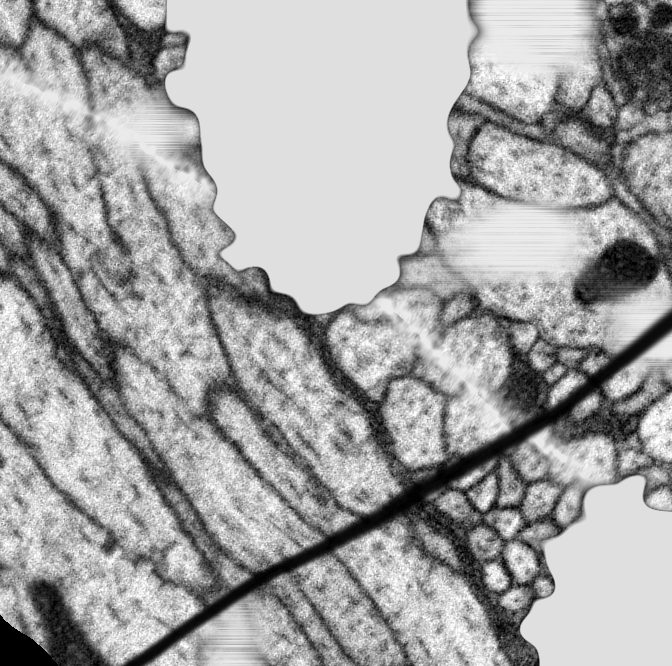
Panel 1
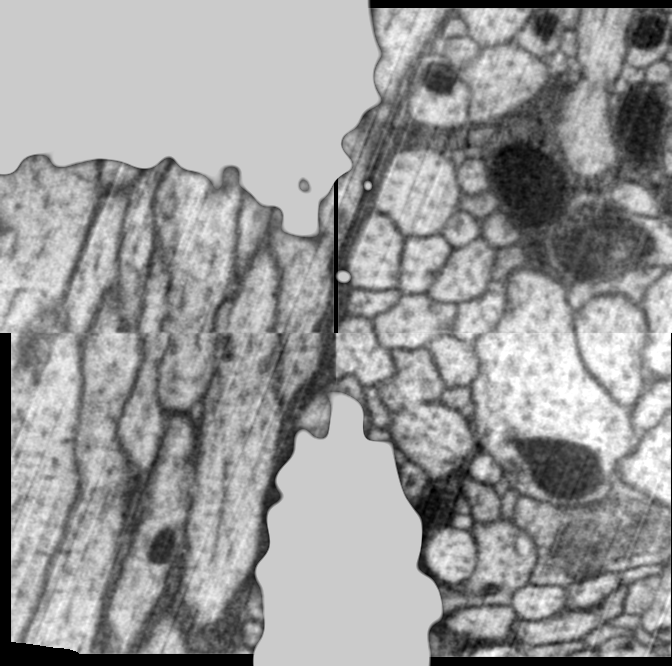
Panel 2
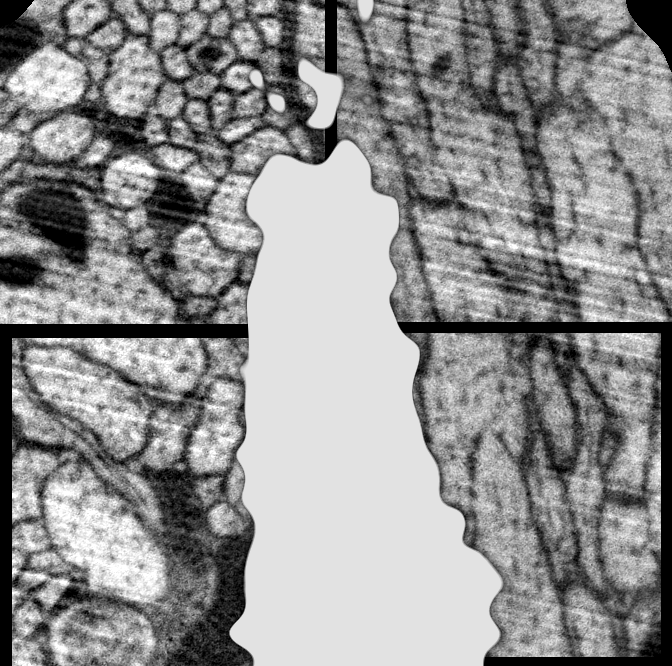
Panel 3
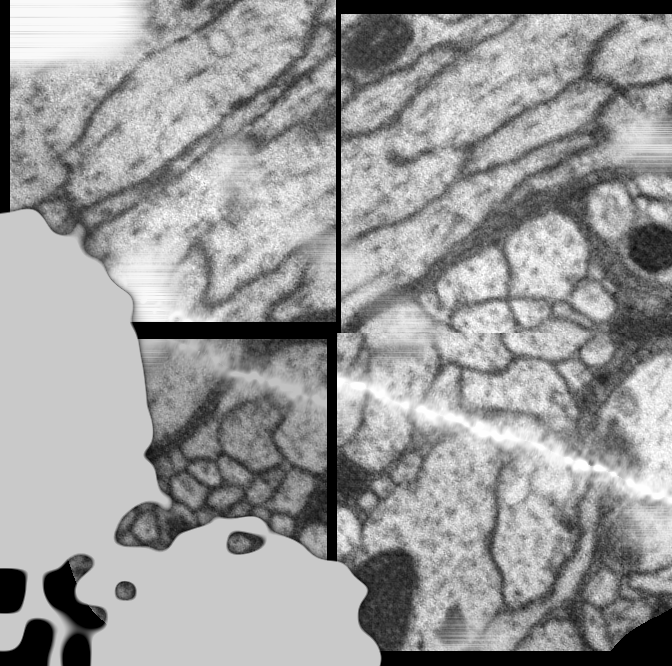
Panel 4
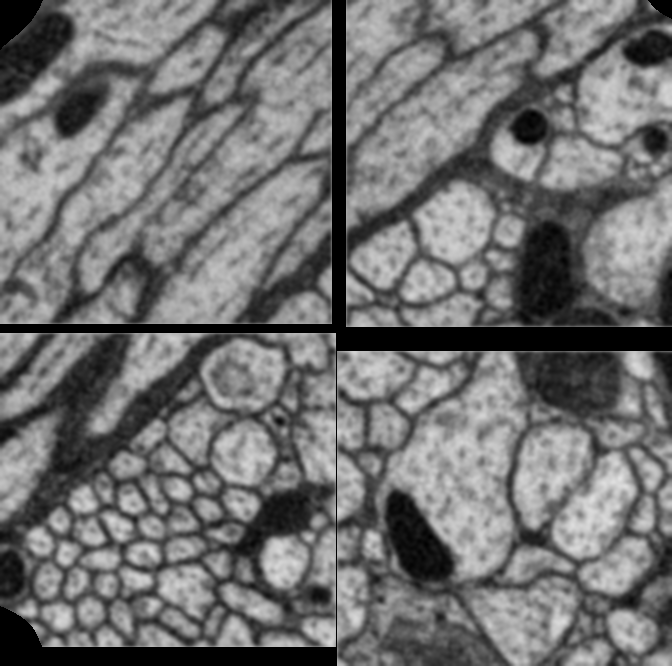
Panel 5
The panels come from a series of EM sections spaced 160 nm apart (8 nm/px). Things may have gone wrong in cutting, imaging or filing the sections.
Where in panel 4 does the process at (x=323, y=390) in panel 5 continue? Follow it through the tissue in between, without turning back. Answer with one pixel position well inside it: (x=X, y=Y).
(x=410, y=375)

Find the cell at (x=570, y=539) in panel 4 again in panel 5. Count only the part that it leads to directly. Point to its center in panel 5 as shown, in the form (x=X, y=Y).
(x=554, y=459)

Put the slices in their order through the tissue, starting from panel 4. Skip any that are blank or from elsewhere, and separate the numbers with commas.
4, 3, 1, 2, 5

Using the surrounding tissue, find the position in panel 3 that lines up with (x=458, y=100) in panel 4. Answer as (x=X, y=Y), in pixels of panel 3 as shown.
(x=499, y=475)

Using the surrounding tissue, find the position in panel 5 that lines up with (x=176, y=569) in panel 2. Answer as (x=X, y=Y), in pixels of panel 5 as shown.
(x=32, y=431)

